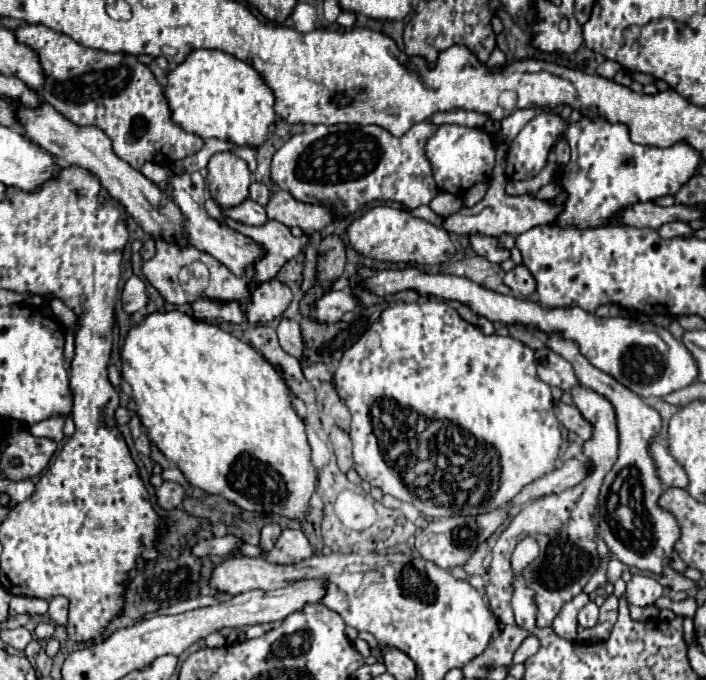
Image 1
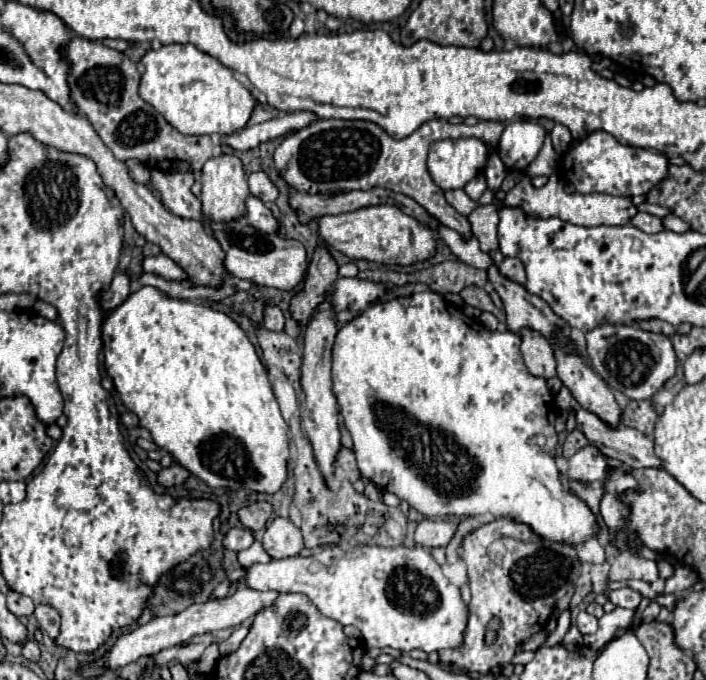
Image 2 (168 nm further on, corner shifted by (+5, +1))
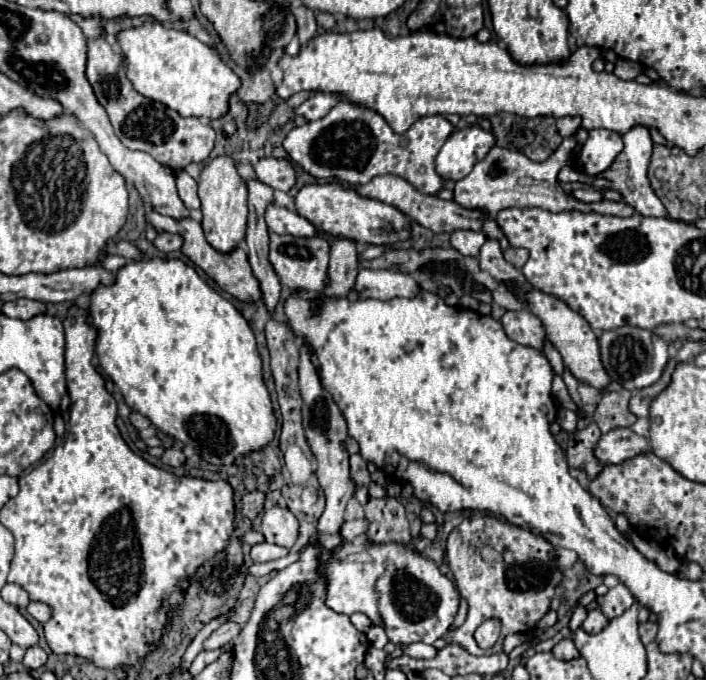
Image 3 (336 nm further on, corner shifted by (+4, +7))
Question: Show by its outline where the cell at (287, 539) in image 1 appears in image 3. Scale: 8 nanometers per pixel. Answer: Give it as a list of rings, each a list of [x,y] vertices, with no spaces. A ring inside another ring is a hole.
[[[277,505],[265,511],[261,529],[267,543],[275,543],[287,549],[291,549],[299,537],[299,523],[295,515],[289,509],[281,509]]]

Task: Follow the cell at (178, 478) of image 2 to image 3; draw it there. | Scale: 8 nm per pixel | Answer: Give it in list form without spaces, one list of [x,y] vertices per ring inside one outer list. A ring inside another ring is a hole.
[[[167,449],[167,451],[163,453],[161,461],[163,461],[165,465],[169,465],[169,467],[181,467],[181,465],[185,463],[185,455],[183,455],[181,451],[177,451],[177,449]]]

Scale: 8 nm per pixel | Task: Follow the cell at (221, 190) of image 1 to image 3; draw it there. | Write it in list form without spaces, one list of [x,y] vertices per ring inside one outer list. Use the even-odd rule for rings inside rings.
[[[221,155],[203,167],[199,177],[199,199],[203,211],[203,231],[207,241],[223,253],[231,251],[239,241],[243,241],[247,225],[247,183],[237,173],[233,157]]]

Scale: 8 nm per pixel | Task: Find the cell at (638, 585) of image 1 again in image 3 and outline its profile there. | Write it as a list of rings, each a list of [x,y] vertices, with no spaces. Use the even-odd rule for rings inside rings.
[[[619,583],[619,585],[613,587],[613,589],[609,589],[607,595],[597,597],[597,603],[599,603],[601,611],[603,611],[605,617],[609,617],[609,619],[619,617],[625,609],[629,609],[629,607],[633,605],[633,601],[635,601],[635,597],[631,595],[629,587],[623,585],[623,583]]]

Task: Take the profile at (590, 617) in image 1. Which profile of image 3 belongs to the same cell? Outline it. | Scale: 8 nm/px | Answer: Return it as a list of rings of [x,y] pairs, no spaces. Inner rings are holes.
[[[593,609],[593,611],[589,611],[587,619],[583,621],[583,629],[587,633],[599,633],[607,623],[609,623],[609,619],[603,615],[603,611],[601,609]]]

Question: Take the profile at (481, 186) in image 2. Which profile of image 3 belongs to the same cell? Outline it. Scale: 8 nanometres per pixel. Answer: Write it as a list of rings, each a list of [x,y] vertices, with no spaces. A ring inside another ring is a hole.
[[[574,135],[564,138],[559,149],[553,151],[553,155],[545,163],[533,163],[529,161],[521,151],[515,151],[511,147],[493,147],[483,161],[479,161],[473,171],[455,183],[455,201],[461,207],[467,209],[487,209],[491,215],[497,215],[501,209],[507,207],[541,207],[547,211],[595,211],[603,215],[615,215],[615,217],[631,217],[635,215],[635,209],[627,203],[615,203],[615,201],[599,201],[593,205],[585,205],[569,197],[561,185],[557,183],[559,171],[567,166],[567,160],[573,148],[576,147]]]

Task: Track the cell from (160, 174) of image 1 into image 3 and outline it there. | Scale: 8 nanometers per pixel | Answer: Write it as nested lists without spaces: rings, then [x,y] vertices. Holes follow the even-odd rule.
[[[177,171],[175,181],[177,181],[179,197],[185,203],[185,207],[187,209],[199,209],[201,203],[198,197],[198,184],[185,171]]]

